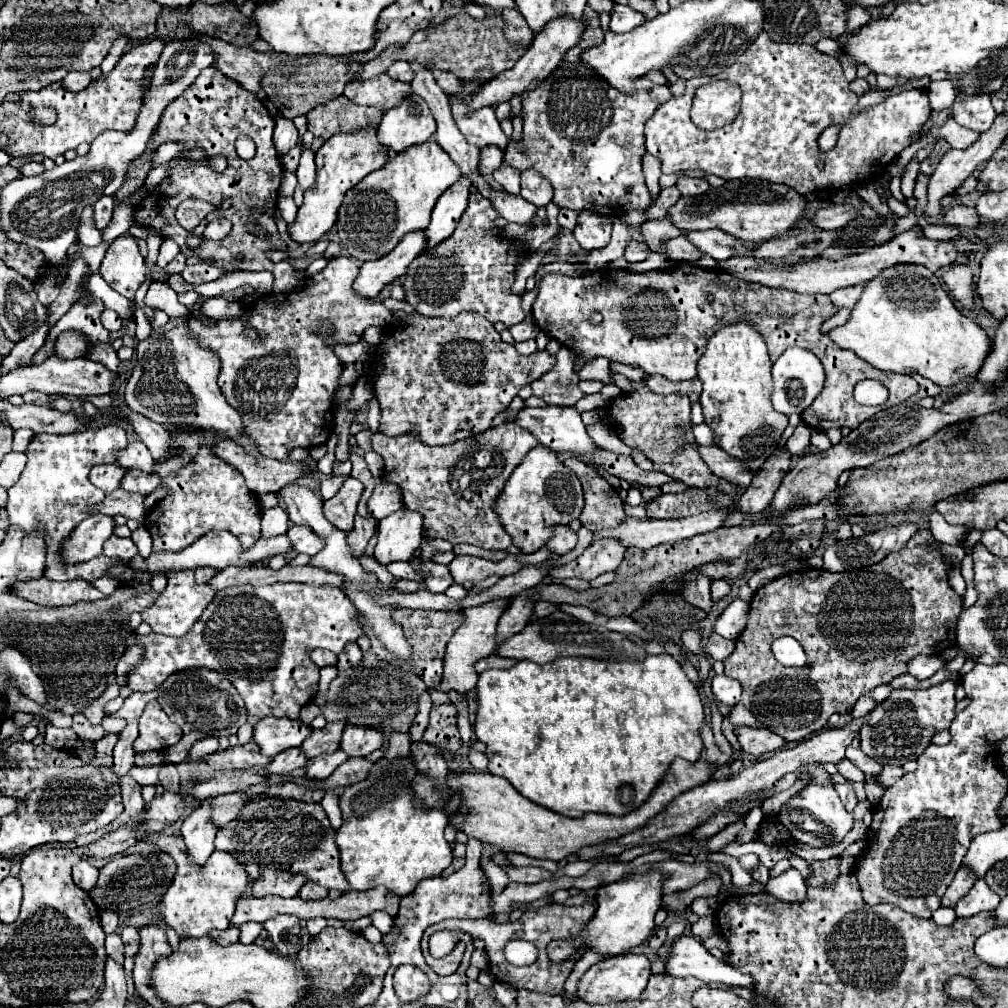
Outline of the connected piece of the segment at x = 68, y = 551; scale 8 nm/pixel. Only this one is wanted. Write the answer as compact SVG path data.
M88 516L70 532L70 540L66 540L66 548L62 554L66 556L66 564L80 564L92 560L102 554L102 544L112 536L114 520L110 516Z

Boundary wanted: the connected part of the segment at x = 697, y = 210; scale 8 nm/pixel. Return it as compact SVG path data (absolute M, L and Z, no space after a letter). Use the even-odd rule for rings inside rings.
M728 180L718 188L702 196L680 198L674 208L670 208L668 218L682 232L720 228L744 242L762 244L774 236L786 234L800 218L806 208L806 198L784 184L772 184L762 180Z

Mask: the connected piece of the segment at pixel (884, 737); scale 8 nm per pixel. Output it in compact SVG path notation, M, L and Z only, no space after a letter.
M948 680L940 686L926 688L922 692L912 692L910 688L902 688L890 694L888 700L878 704L870 714L870 724L860 730L860 750L866 756L878 760L880 764L900 764L908 758L918 758L924 748L932 742L932 736L940 730L948 730L954 720L954 690L956 682Z

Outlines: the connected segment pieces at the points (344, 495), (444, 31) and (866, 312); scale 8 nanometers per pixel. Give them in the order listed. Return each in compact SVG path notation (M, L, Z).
M348 478L334 498L324 500L326 520L330 520L330 524L342 528L344 532L350 532L350 528L354 526L356 504L358 504L362 492L364 492L364 484L356 478Z
M486 10L486 16L482 20L476 20L462 12L458 16L444 20L438 26L415 32L412 40L404 46L394 46L394 48L384 50L376 60L362 66L364 68L362 78L372 78L372 76L386 72L396 60L416 60L422 66L448 70L448 72L456 74L458 78L462 78L464 82L468 82L482 66L492 66L494 74L510 70L524 52L526 52L526 48L522 48L520 44L508 42L508 38L504 36L502 14L498 14L494 10Z
M898 264L886 268L878 278L866 284L866 290L850 314L850 320L842 328L830 330L830 338L844 350L856 352L862 360L878 370L896 374L920 374L938 386L950 388L958 382L976 378L986 356L992 350L986 332L970 318L960 314L934 272L916 264Z

